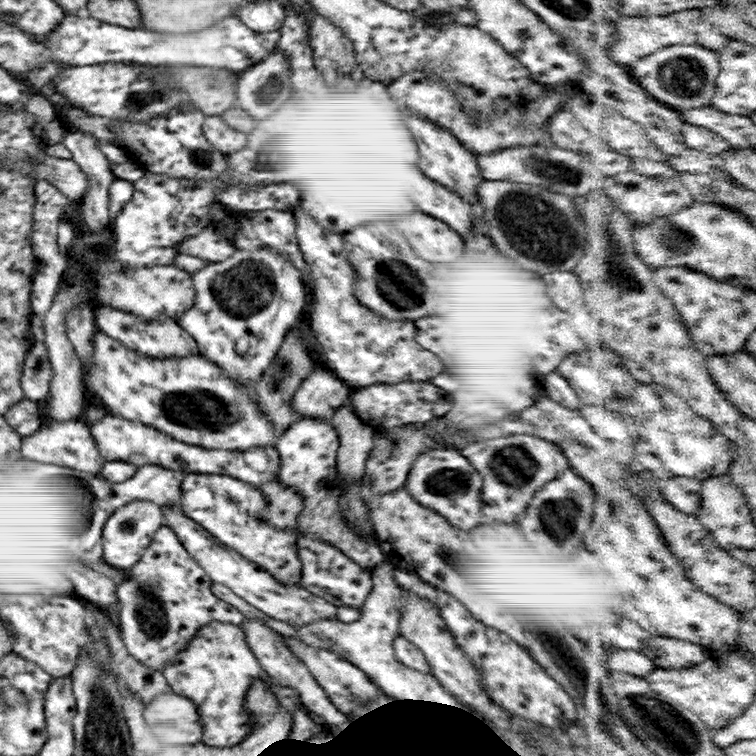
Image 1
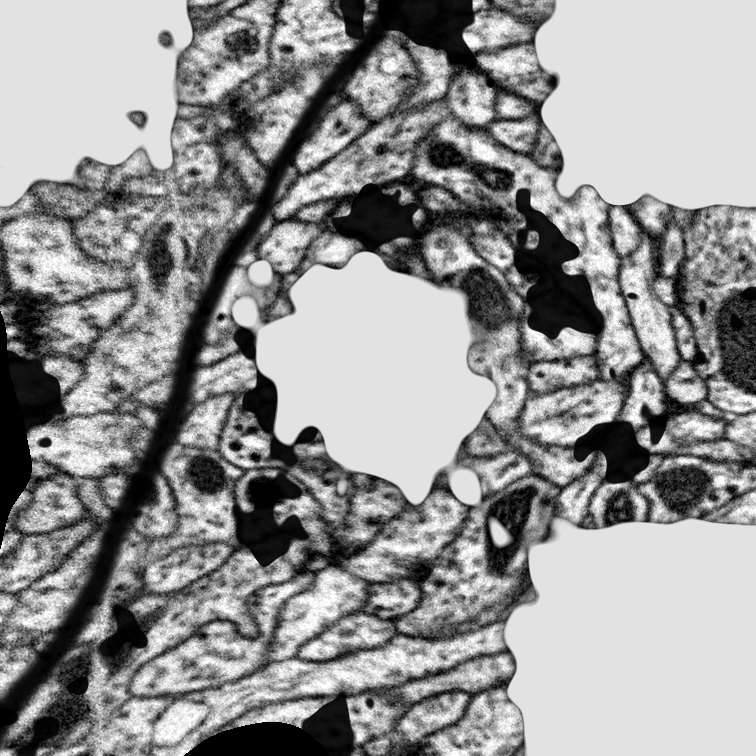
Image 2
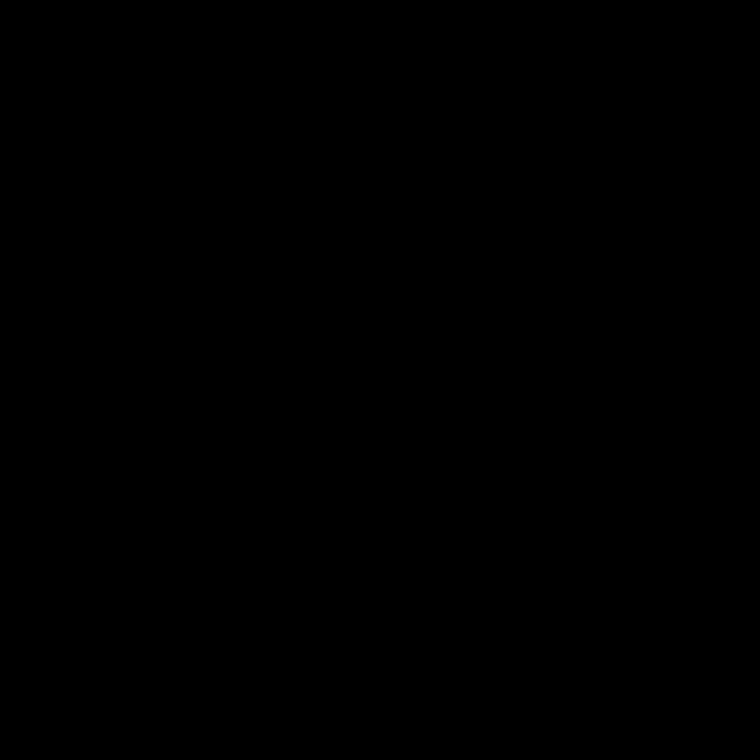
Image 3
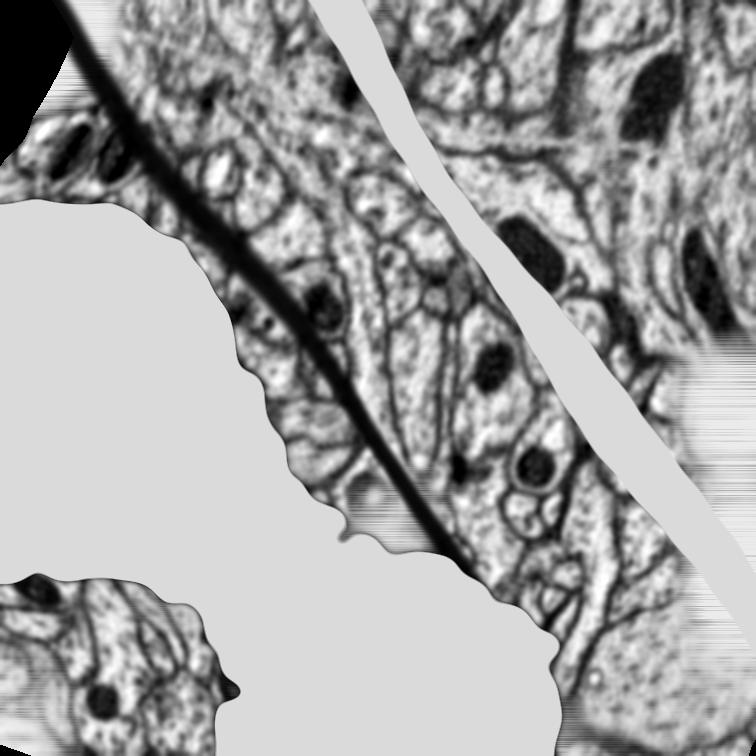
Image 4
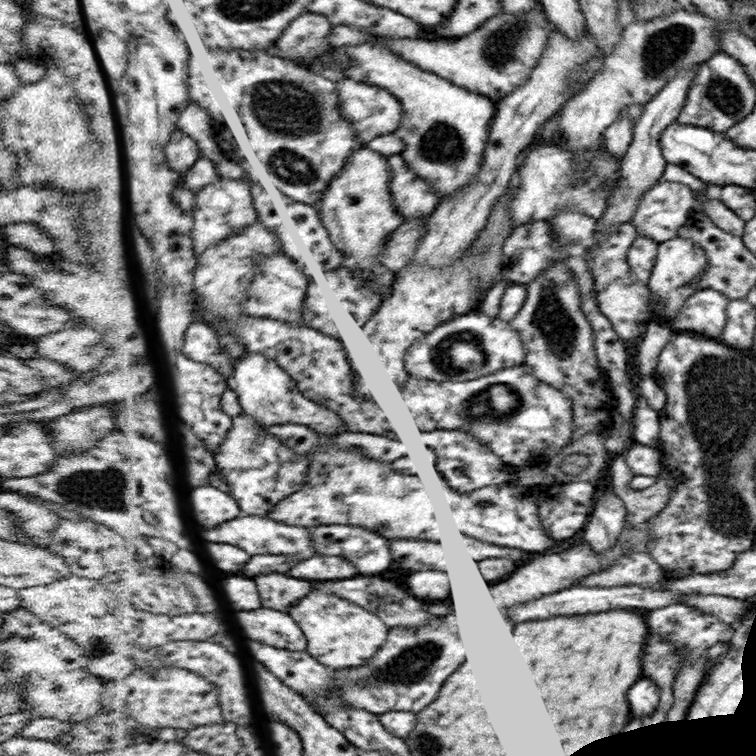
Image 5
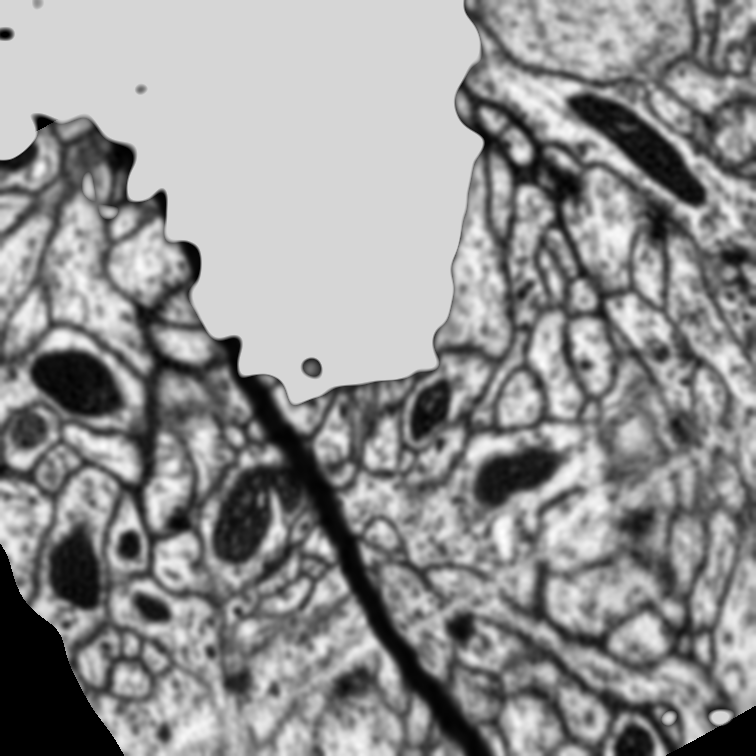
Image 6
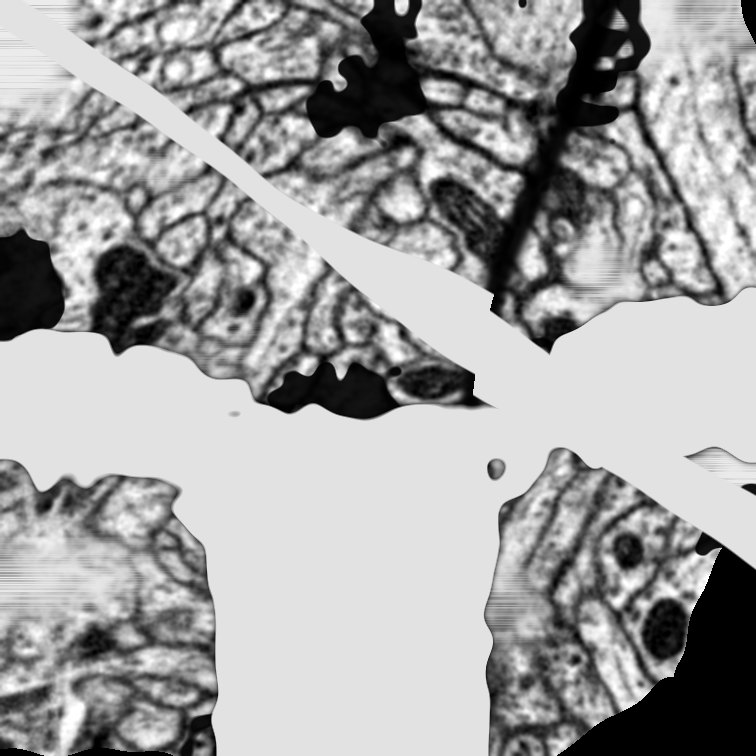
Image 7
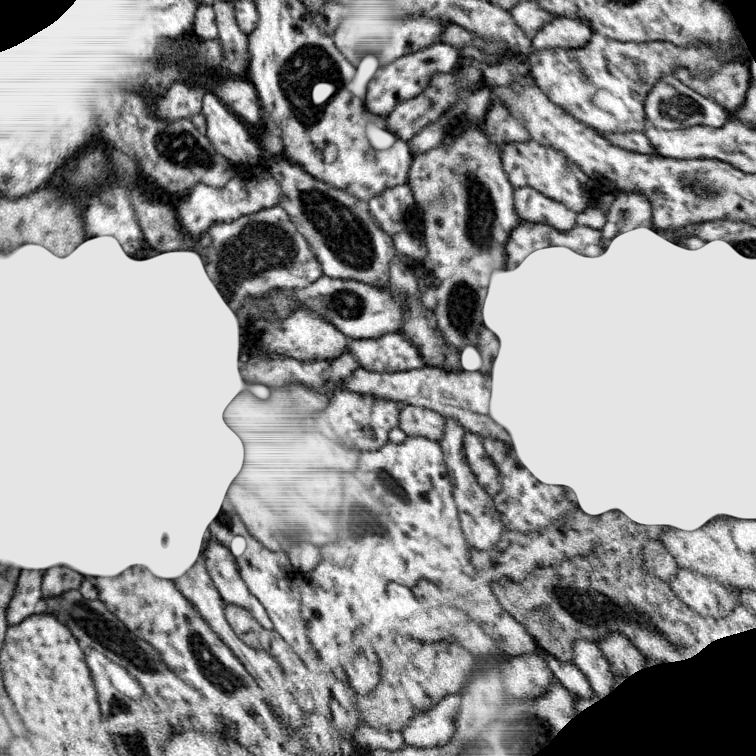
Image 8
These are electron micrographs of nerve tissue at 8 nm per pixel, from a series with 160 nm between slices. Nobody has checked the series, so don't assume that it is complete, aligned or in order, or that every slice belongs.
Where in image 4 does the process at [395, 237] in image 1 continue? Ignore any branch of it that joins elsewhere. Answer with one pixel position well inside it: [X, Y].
[491, 402]

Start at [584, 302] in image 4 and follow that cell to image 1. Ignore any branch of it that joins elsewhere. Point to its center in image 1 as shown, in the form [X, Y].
[434, 242]

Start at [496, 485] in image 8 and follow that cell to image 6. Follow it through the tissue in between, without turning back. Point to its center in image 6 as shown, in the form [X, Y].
[379, 534]

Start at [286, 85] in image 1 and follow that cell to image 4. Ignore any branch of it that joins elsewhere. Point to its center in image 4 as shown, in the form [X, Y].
[566, 575]

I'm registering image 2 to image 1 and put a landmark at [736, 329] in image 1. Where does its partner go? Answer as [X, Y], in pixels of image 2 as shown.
[46, 350]

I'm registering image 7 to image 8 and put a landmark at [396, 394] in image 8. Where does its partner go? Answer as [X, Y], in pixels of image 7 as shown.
[255, 362]

